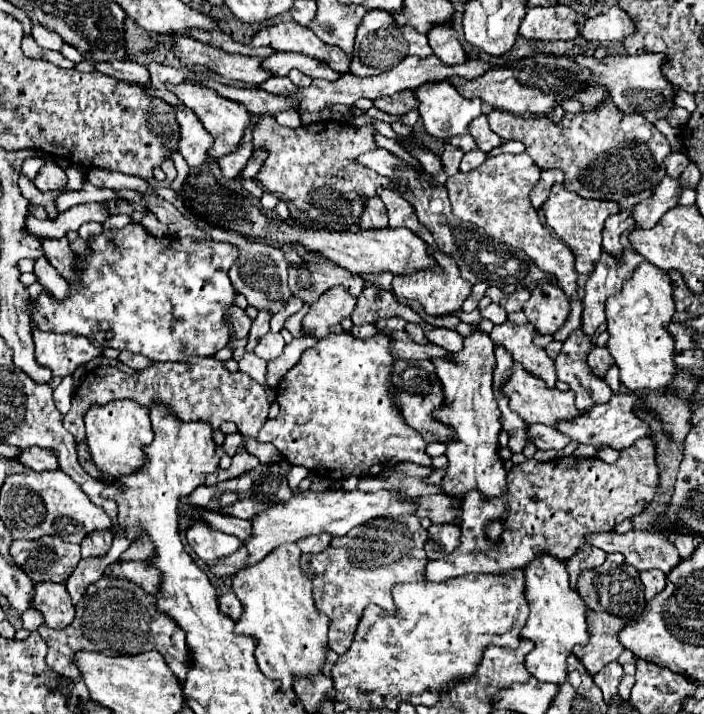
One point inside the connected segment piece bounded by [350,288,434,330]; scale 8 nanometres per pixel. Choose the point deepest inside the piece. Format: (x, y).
(373, 304)

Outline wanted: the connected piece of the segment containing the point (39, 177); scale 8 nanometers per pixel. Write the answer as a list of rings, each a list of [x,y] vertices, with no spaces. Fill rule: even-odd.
[[[46,162],[38,170],[38,174],[34,178],[34,186],[38,190],[42,190],[42,192],[46,192],[46,190],[62,190],[66,186],[66,174],[58,164]]]

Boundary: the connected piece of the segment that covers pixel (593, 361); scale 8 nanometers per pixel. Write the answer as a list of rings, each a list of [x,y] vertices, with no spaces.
[[[594,346],[594,348],[588,352],[588,366],[592,368],[592,372],[594,372],[596,376],[602,378],[602,376],[606,374],[606,370],[608,370],[612,364],[614,364],[614,360],[612,360],[608,348]]]

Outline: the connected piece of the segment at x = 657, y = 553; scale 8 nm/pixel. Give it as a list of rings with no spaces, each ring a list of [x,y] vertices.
[[[630,530],[626,534],[586,534],[586,542],[604,552],[624,554],[626,564],[634,566],[638,572],[658,568],[668,574],[680,562],[676,546],[670,540],[662,540],[658,532]]]

